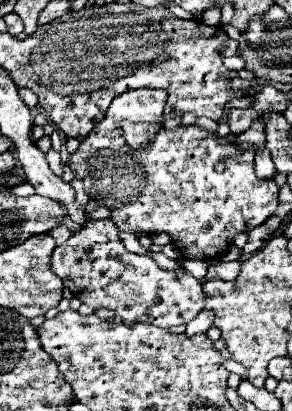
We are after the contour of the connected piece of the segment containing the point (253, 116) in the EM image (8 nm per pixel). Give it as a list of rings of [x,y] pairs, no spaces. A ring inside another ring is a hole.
[[[233,108],[229,114],[229,120],[227,120],[227,126],[229,126],[233,136],[239,136],[241,132],[249,130],[249,126],[255,120],[259,120],[259,116],[253,108]]]

